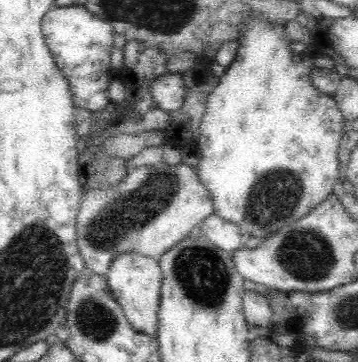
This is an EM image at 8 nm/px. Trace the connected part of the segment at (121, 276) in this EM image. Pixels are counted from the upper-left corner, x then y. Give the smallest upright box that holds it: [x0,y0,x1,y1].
[107,252,161,336]

